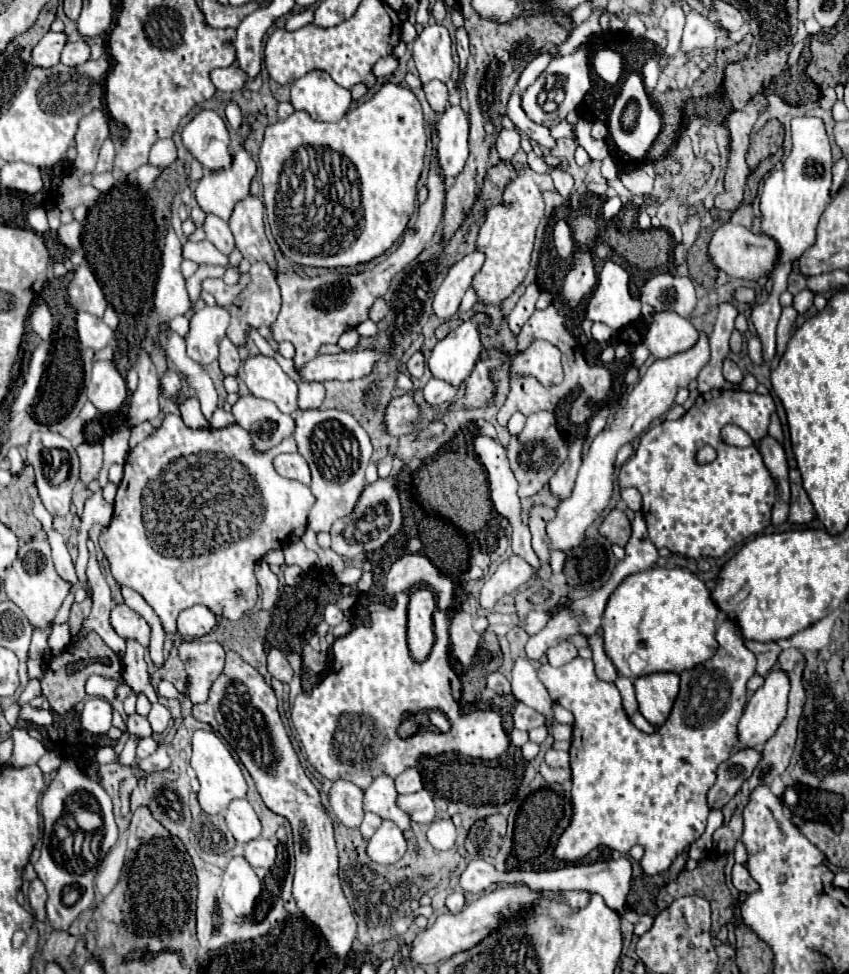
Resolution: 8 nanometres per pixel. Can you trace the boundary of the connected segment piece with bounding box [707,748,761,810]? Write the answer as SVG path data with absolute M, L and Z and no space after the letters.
M743 748L731 754L717 768L717 780L707 794L711 810L721 810L739 792L741 784L753 774L755 766L759 764L759 758L761 752L757 752L755 748Z

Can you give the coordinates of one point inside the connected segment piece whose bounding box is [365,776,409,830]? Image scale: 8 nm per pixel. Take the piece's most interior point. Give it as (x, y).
(381, 798)

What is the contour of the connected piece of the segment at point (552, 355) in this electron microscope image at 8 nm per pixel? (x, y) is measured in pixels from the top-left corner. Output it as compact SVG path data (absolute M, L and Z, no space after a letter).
M535 340L525 354L515 354L511 360L511 370L513 374L535 376L543 386L553 386L563 380L561 354L545 340Z

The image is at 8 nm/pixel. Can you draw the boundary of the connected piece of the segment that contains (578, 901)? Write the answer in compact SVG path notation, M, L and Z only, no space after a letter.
M551 892L551 894L563 896L575 910L583 908L583 906L587 904L587 900L589 900L589 894L587 894L587 892Z

